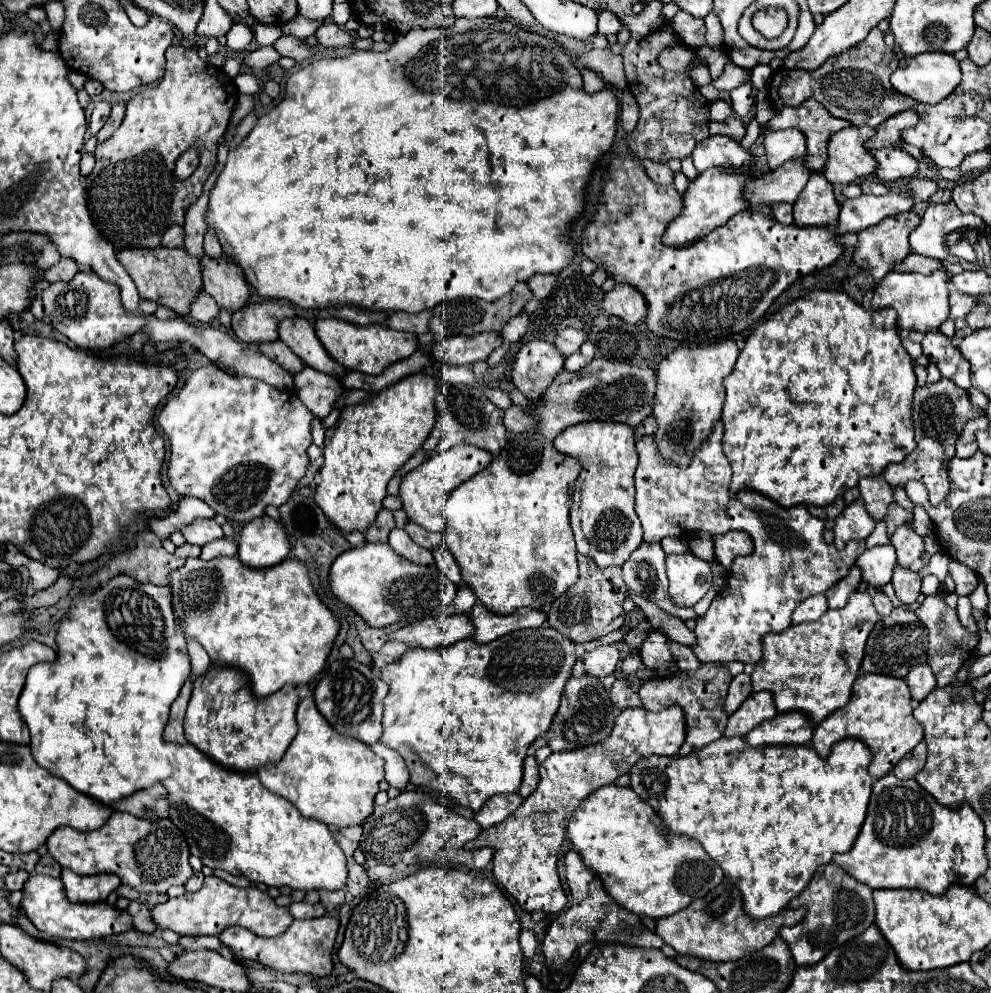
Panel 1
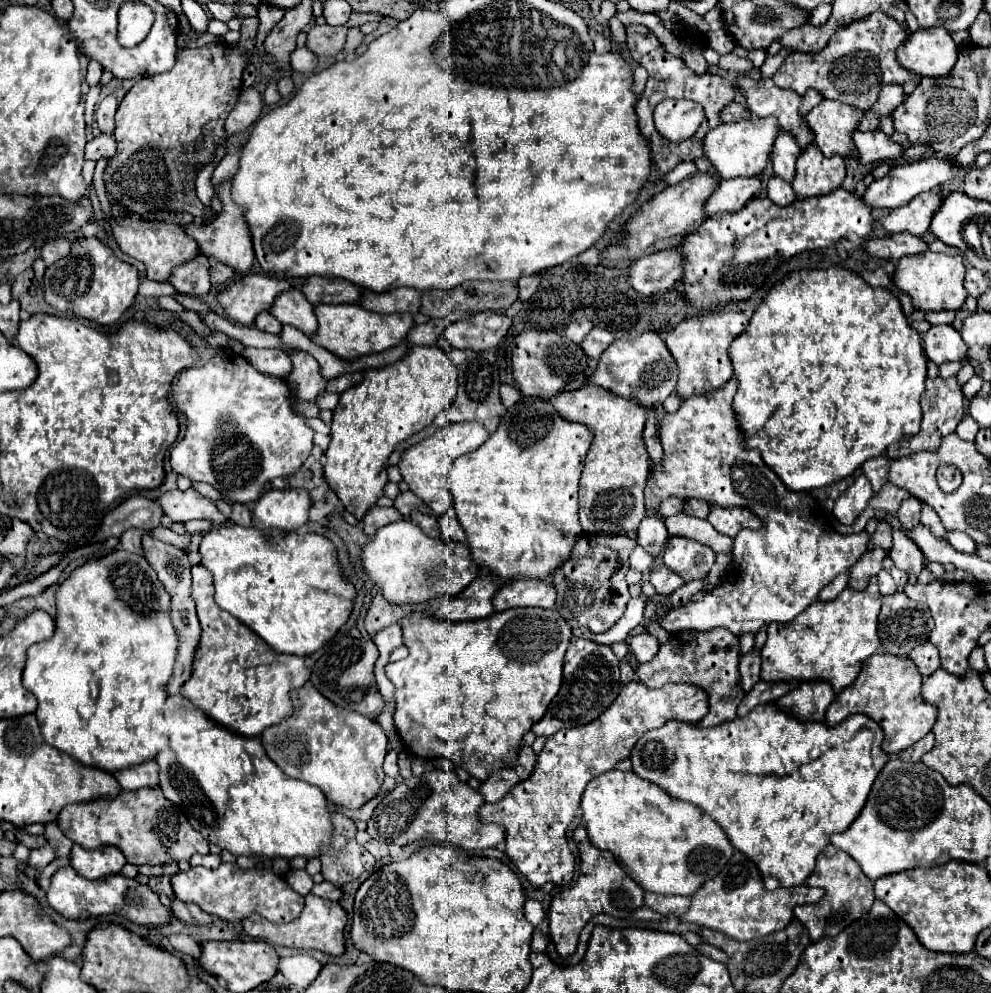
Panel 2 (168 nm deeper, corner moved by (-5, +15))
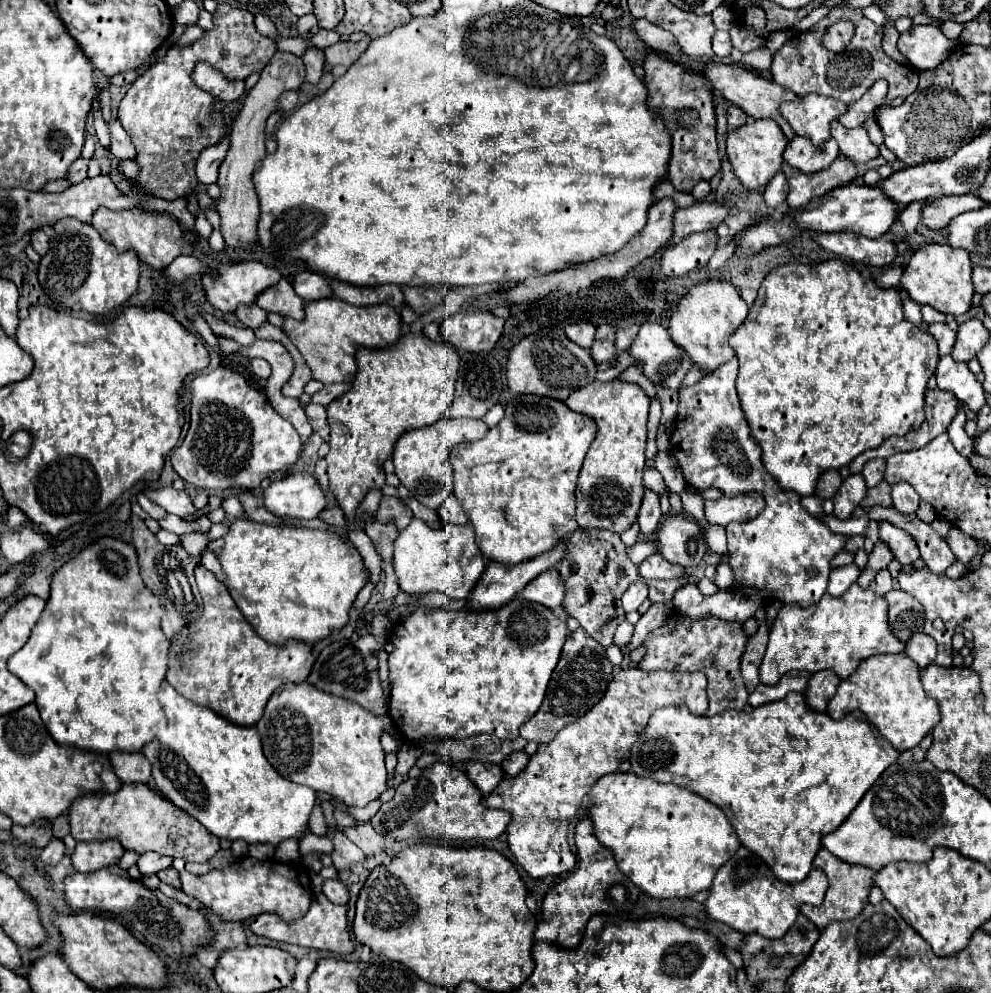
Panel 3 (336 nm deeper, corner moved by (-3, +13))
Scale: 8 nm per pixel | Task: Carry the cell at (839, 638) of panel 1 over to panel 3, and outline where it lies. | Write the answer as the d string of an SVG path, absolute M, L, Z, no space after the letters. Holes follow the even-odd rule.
M853 584L847 590L847 594L839 596L839 598L825 594L815 606L809 606L809 608L783 606L771 626L769 646L767 646L765 658L759 666L759 676L761 676L763 684L775 684L789 670L805 670L809 674L819 672L819 670L833 670L841 680L845 680L857 670L861 660L875 656L875 654L897 654L897 652L903 652L903 648L905 648L905 644L899 642L887 626L887 600L877 596L873 592L873 588L863 590L857 584Z

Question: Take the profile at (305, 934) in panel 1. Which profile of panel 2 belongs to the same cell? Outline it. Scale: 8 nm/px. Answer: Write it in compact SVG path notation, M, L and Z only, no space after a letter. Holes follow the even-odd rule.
M307 894L305 898L305 908L301 912L299 918L295 918L293 922L287 924L273 924L269 920L265 920L259 914L251 914L247 916L243 922L243 932L255 940L263 940L275 946L289 946L289 948L309 948L309 950L321 950L333 956L343 954L345 950L345 926L347 926L347 912L341 908L341 904L331 902L331 900L323 900L319 896Z

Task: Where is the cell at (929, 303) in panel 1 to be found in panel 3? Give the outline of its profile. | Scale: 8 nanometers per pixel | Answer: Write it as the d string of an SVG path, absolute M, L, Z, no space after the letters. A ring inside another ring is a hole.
M927 244L915 250L911 260L905 264L901 276L901 288L915 300L919 306L933 306L943 314L961 316L971 308L973 282L971 282L973 264L967 250L951 248L947 244Z

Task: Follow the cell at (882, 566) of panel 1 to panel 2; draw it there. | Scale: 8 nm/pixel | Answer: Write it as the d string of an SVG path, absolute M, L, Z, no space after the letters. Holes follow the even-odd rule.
M879 522L875 534L871 536L871 544L877 548L883 548L885 552L891 550L891 524L889 522Z

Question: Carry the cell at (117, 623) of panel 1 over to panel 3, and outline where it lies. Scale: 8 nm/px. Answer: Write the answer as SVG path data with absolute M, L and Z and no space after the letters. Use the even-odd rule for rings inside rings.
M101 538L95 544L81 550L75 558L71 558L67 564L63 564L55 572L55 578L51 580L51 598L47 600L47 606L45 606L35 630L31 632L31 638L27 640L27 644L9 658L9 670L35 692L35 696L37 696L35 704L39 708L43 724L47 726L49 734L53 736L53 740L57 744L73 746L73 748L85 750L85 752L111 754L111 752L141 752L141 748L155 738L159 724L163 724L163 720L165 720L163 708L157 700L157 692L161 688L161 682L167 676L167 662L169 662L169 642L161 630L161 618L163 618L163 608L159 606L159 600L151 594L151 590L147 590L145 582L141 580L137 552L131 544L125 544L117 538Z

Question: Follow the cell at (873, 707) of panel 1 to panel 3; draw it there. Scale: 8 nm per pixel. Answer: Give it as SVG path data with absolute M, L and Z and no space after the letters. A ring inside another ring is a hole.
M907 654L871 656L859 664L855 674L841 680L837 694L829 700L827 714L841 720L847 710L861 710L897 752L915 748L941 720L937 702L921 688L919 668Z

